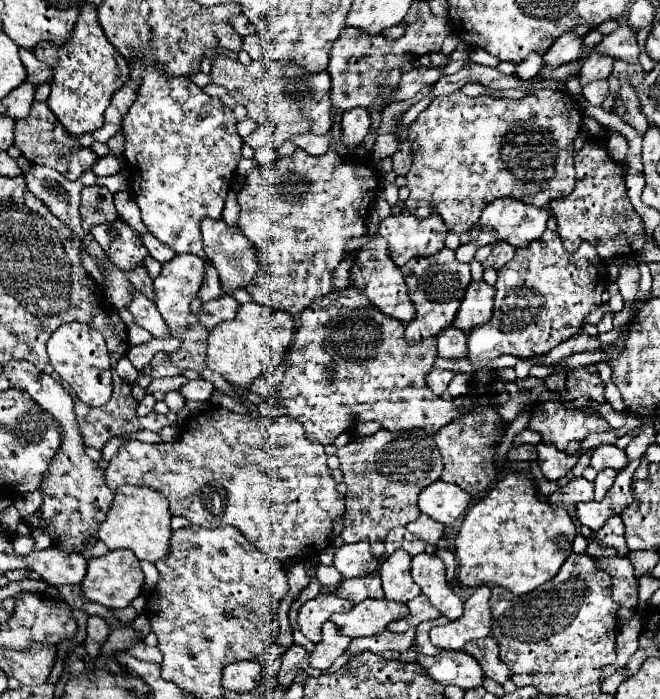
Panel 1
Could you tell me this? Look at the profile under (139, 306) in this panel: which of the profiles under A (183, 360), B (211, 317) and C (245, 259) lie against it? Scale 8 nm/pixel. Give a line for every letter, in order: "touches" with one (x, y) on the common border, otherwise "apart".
A: touches (161, 317)
B: apart
C: apart

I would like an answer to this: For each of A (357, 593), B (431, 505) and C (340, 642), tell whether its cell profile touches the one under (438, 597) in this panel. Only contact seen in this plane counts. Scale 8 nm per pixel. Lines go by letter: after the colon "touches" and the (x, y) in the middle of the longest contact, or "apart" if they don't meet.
A: apart
B: apart
C: apart

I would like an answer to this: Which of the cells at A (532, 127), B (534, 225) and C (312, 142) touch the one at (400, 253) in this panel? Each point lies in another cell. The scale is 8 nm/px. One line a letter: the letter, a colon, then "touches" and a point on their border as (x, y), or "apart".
A: touches (428, 216)
B: apart
C: apart

